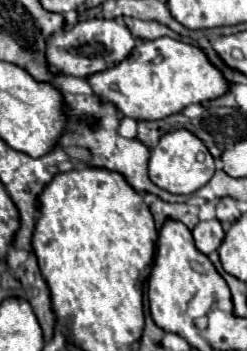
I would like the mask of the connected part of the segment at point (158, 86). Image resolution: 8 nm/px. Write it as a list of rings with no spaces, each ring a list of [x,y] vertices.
[[[173,38],[137,40],[133,52],[113,68],[85,78],[101,102],[111,102],[123,116],[135,120],[161,120],[189,104],[201,104],[229,92],[229,82],[207,60],[201,48]]]

